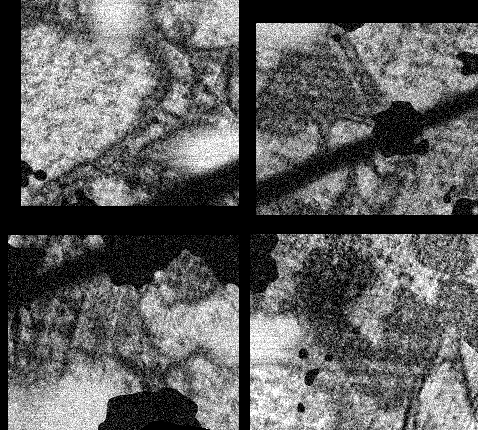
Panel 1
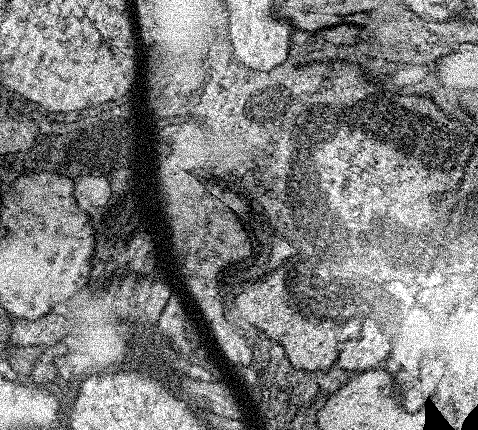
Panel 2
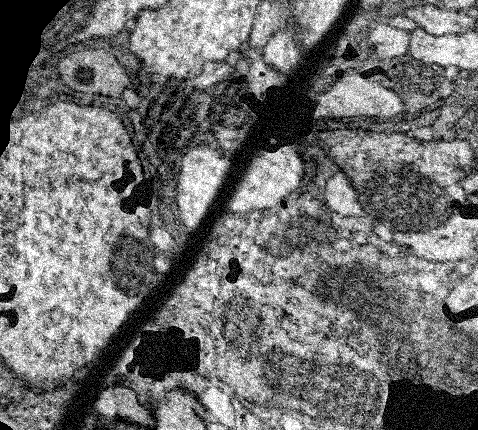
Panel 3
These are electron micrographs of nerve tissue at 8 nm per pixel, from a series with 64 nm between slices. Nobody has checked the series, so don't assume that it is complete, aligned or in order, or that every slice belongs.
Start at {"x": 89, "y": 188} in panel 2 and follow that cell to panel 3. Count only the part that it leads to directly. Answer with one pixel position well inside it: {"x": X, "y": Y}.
{"x": 213, "y": 72}

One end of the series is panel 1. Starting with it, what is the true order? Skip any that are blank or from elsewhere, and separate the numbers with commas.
1, 3, 2

